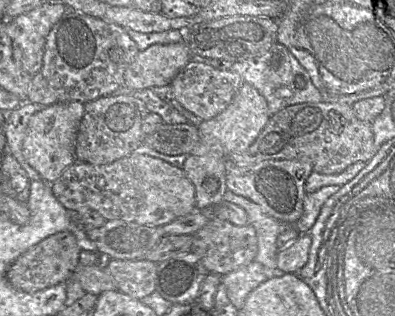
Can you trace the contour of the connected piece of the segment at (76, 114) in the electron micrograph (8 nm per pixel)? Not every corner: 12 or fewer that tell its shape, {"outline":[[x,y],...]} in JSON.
{"outline":[[56,103],[29,120],[24,158],[50,185],[76,160],[85,104]]}

